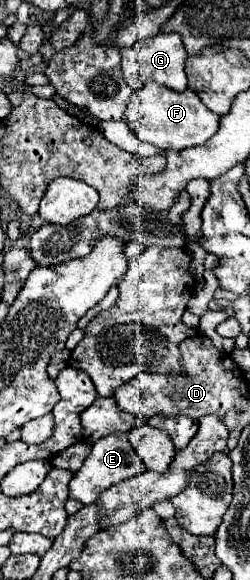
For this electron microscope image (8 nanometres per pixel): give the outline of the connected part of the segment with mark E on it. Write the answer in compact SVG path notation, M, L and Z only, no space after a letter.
M112 433L112 435L102 437L100 441L96 441L92 445L92 451L86 457L84 465L74 473L74 477L70 481L70 497L82 501L84 505L94 503L102 491L106 491L108 487L112 487L112 485L116 485L128 477L142 473L144 469L146 467L140 461L138 453L134 453L130 441L128 441L128 435L126 433Z

